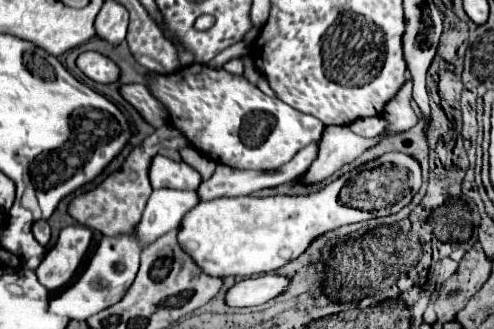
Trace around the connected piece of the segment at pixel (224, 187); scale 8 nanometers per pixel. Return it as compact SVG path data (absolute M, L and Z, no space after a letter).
M309 144L307 148L299 150L299 154L291 162L283 164L277 170L265 170L265 172L235 170L219 164L215 174L207 182L203 182L197 188L197 192L201 200L213 200L223 196L245 196L261 188L273 188L307 172L315 156L317 156L317 144Z

